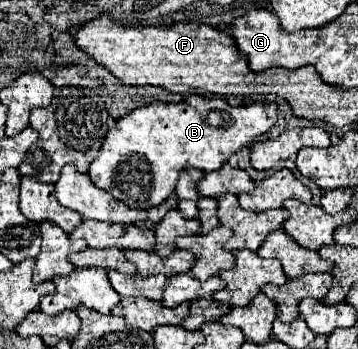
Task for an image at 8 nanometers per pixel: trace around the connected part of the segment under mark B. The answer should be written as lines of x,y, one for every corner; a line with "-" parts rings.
189,95
179,103
163,103
163,101
149,103
117,119
115,127
109,129
99,149
99,155
89,165
89,177
99,189
107,191
117,201
123,201
133,209
151,209
163,203
175,191
175,181
181,169
195,167
204,172
215,171
223,163
227,163
227,159
241,147
249,147
259,135
267,133
275,123
277,123
275,103
257,101
253,105
231,107
221,97
201,97
201,95

